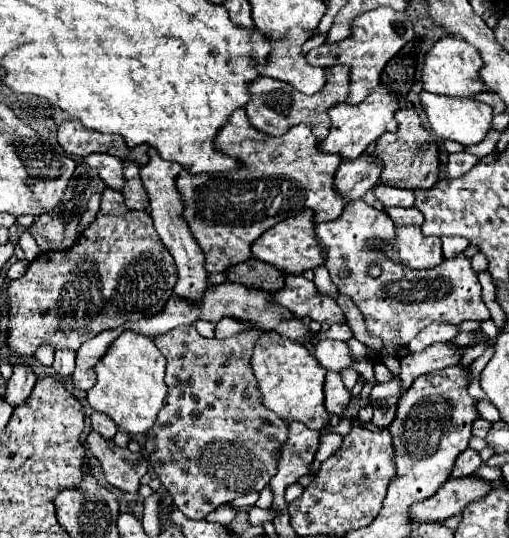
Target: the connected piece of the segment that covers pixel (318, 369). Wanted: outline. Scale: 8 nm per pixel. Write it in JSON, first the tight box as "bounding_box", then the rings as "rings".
{"bounding_box":[252,332,330,430],"rings":[[[276,332],[262,334],[252,356],[252,370],[264,394],[264,406],[280,414],[280,418],[286,422],[304,422],[312,430],[320,430],[330,422],[330,414],[324,408],[324,378],[328,370],[320,366],[306,346],[290,342]]]}

